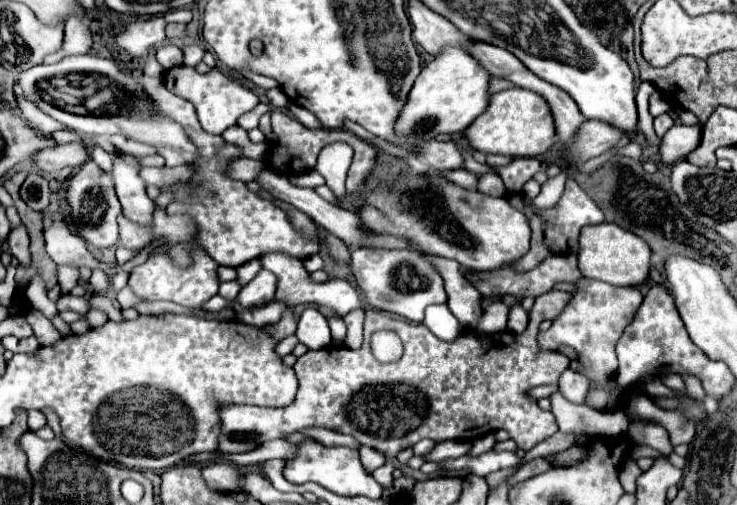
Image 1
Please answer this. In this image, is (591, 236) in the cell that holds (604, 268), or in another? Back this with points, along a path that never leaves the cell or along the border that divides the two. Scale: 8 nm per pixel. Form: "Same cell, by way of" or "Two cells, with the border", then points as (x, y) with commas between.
Same cell, by way of (607, 263)

